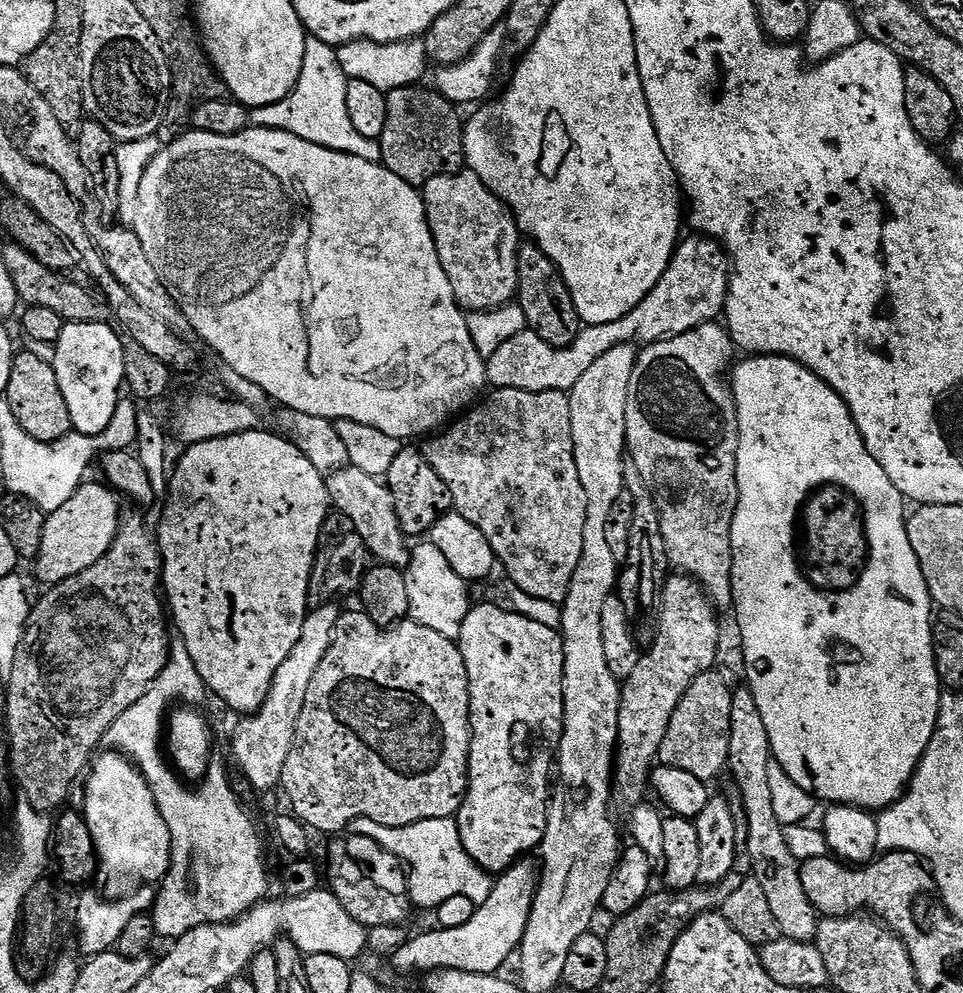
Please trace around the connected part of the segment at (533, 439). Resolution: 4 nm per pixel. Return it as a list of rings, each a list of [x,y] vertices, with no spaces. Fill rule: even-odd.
[[[502,388],[491,394],[489,400],[481,399],[439,434],[425,439],[422,444],[424,457],[434,466],[438,478],[446,482],[454,511],[486,534],[486,542],[490,542],[499,567],[508,571],[515,587],[534,598],[542,598],[542,602],[563,605],[574,570],[578,570],[582,558],[588,505],[586,490],[582,490],[582,478],[578,478],[578,466],[574,462],[569,393]]]

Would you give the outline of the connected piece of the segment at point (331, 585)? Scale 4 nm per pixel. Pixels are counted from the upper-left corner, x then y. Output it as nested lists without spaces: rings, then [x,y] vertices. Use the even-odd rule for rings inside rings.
[[[330,514],[324,519],[320,541],[316,547],[316,561],[308,587],[309,609],[325,608],[328,604],[341,602],[340,600],[346,599],[347,596],[355,597],[369,567],[370,553],[366,542],[362,542],[362,534],[354,530],[354,522],[350,522],[348,516]]]

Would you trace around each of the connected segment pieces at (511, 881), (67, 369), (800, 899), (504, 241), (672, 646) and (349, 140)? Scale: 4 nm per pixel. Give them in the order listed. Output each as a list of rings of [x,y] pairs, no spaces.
[[[521,858],[505,872],[499,873],[490,898],[477,907],[474,918],[470,918],[466,926],[437,927],[436,932],[424,932],[416,937],[413,935],[390,957],[390,963],[396,968],[409,968],[419,974],[438,970],[462,970],[487,976],[496,973],[498,966],[520,947],[530,922],[532,899],[536,897],[538,883],[537,865],[532,865],[530,861]]]
[[[65,323],[62,338],[54,345],[56,356],[51,357],[58,386],[62,386],[62,398],[66,398],[66,410],[70,410],[73,429],[83,435],[102,435],[110,426],[115,407],[122,399],[124,382],[124,351],[121,333],[111,323]]]
[[[747,686],[738,687],[732,693],[730,702],[730,754],[727,771],[732,772],[735,787],[740,791],[743,815],[748,822],[746,828],[746,856],[751,875],[762,882],[762,890],[766,890],[766,898],[774,919],[778,921],[781,937],[798,942],[815,941],[821,917],[816,907],[806,898],[806,890],[802,890],[801,861],[794,858],[790,846],[786,842],[785,824],[778,822],[778,814],[774,811],[774,801],[770,790],[770,770],[774,766],[770,734],[766,734],[766,722],[762,722],[762,710],[758,710],[758,702],[752,689]]]
[[[470,170],[462,171],[457,176],[430,178],[430,182],[424,184],[422,195],[430,234],[438,250],[438,262],[442,262],[446,278],[450,278],[450,286],[454,286],[454,298],[461,308],[468,312],[494,312],[513,303],[520,291],[522,233],[508,205],[502,203],[500,197],[487,188],[484,180]]]
[[[683,574],[669,575],[664,582],[664,595],[659,597],[658,609],[660,608],[660,633],[656,636],[656,645],[652,649],[645,651],[641,655],[638,667],[634,669],[634,674],[630,674],[628,680],[623,681],[622,691],[620,694],[620,709],[618,710],[618,742],[616,743],[616,762],[614,765],[614,792],[624,804],[632,804],[631,806],[639,806],[645,803],[646,797],[650,792],[650,777],[654,765],[657,763],[660,755],[660,747],[662,746],[662,738],[666,738],[666,730],[670,730],[670,718],[674,718],[674,710],[678,710],[678,702],[682,702],[682,694],[686,694],[686,690],[690,690],[690,686],[694,682],[694,678],[698,678],[704,672],[713,671],[717,667],[716,655],[720,652],[720,624],[716,621],[718,615],[717,609],[711,600],[708,599],[708,593],[700,587],[697,580]]]
[[[308,38],[304,51],[304,69],[292,93],[277,104],[251,109],[251,123],[257,128],[282,130],[298,138],[306,138],[306,142],[366,158],[371,164],[381,163],[380,141],[362,138],[362,134],[354,130],[354,122],[350,122],[350,113],[346,110],[348,82],[349,78],[342,66],[338,66],[336,48],[321,40]]]

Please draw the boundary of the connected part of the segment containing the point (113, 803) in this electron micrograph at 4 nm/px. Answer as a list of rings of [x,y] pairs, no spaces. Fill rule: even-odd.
[[[116,750],[108,751],[112,752],[99,757],[100,764],[98,760],[91,765],[86,778],[89,784],[82,811],[94,838],[98,880],[100,878],[104,883],[103,891],[108,894],[127,894],[137,888],[159,885],[172,865],[172,853],[168,850],[156,852],[158,813],[152,797],[154,788],[147,784],[140,769],[127,755]]]

